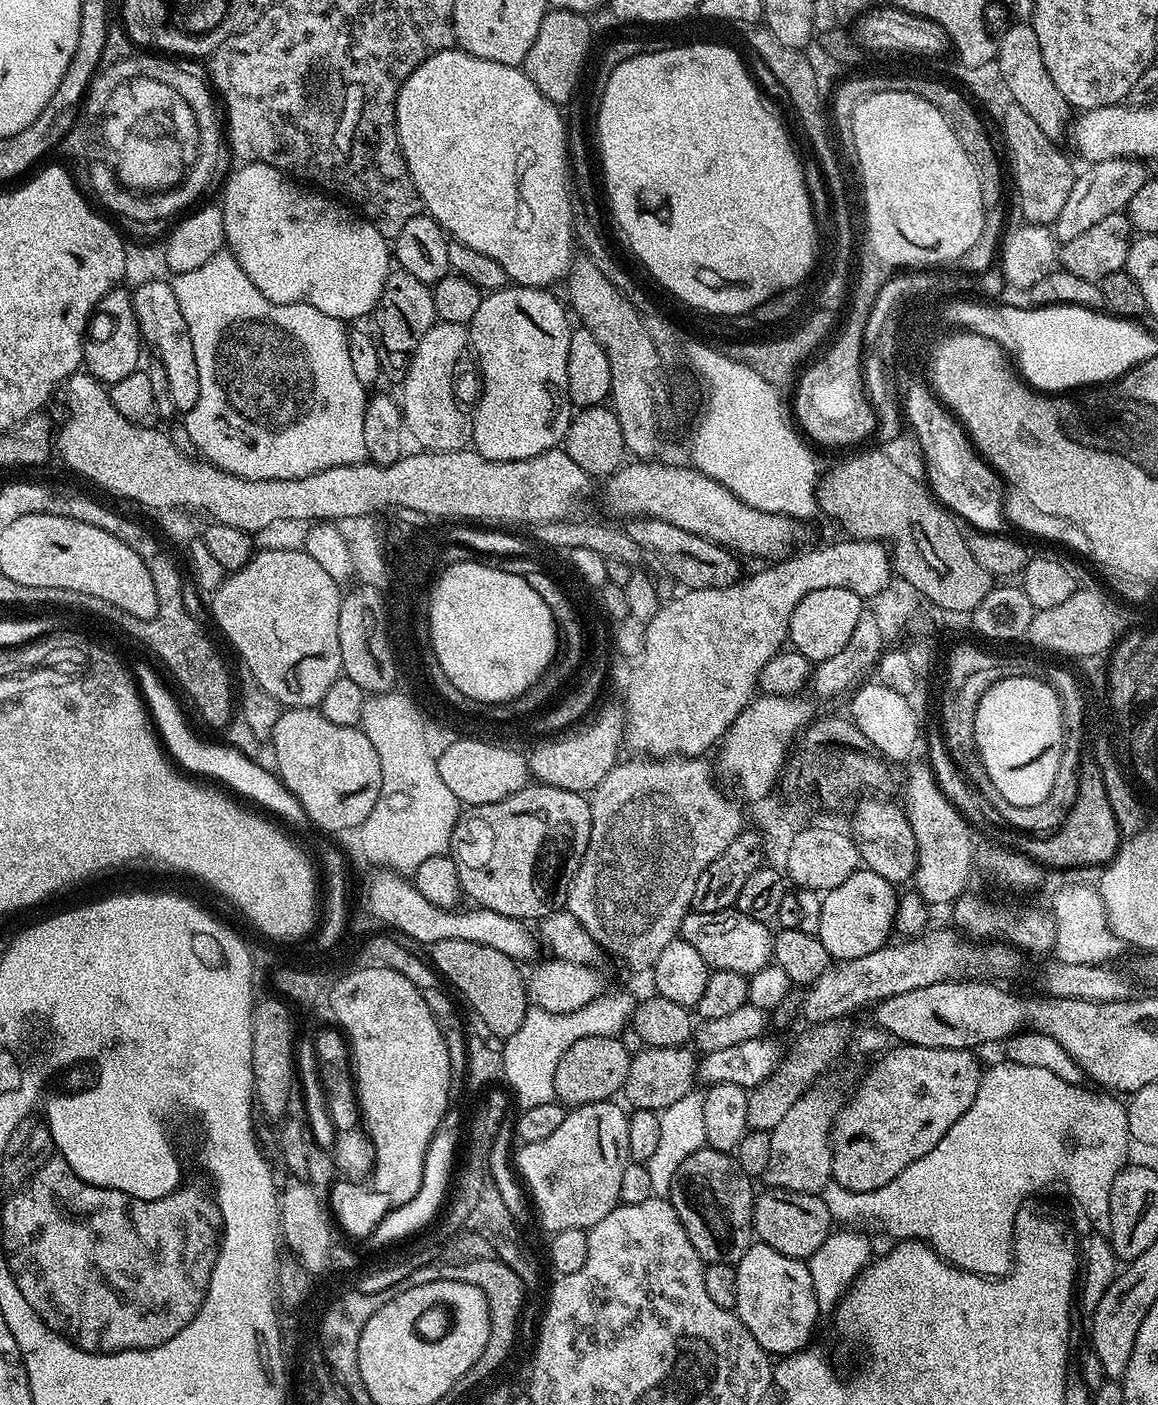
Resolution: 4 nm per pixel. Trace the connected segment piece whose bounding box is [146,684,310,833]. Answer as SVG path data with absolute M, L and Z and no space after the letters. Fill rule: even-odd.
M147 684L146 686L148 688L146 708L151 719L155 721L155 731L162 736L164 744L169 747L170 754L174 756L177 765L185 773L196 778L207 778L209 781L231 790L237 797L245 796L245 798L240 797L245 801L253 800L253 802L248 802L255 805L257 809L271 814L277 821L282 822L285 829L291 830L293 833L304 832L310 828L306 810L302 810L302 802L298 802L298 798L294 798L294 794L290 794L290 790L281 782L275 772L267 772L262 766L251 761L246 754L240 753L238 749L227 747L220 742L219 744L207 744L206 741L199 740L188 729L188 724L184 721L179 706L172 701L172 696L168 693L169 689L164 684L159 687L156 687L156 684Z

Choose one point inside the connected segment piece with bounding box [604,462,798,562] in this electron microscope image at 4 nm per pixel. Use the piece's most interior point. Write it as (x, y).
(685, 497)

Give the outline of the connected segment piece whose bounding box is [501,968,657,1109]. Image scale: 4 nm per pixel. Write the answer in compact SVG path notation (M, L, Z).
M637 969L631 973L634 986L621 994L602 994L594 1002L576 1011L552 1012L531 1005L523 1025L508 1036L502 1044L503 1079L514 1090L521 1109L542 1106L555 1100L554 1071L562 1054L586 1037L617 1037L631 1023L634 1010L646 998L656 995L656 983L651 969Z

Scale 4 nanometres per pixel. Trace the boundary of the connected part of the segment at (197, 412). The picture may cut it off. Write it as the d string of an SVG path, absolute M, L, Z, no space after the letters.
M227 250L214 254L214 258L210 258L206 266L198 266L198 270L173 275L170 283L174 298L178 298L178 306L182 306L186 326L190 326L190 342L194 342L194 358L198 361L198 402L194 402L192 409L183 417L182 423L190 434L197 453L207 463L216 465L224 472L240 476L243 480L301 480L327 468L361 463L367 457L362 422L368 396L366 387L355 378L353 363L350 362L349 329L345 321L330 318L330 314L322 314L322 310L309 304L276 304L266 298L262 290L258 290L258 286L250 282L246 270L242 270L240 263Z

